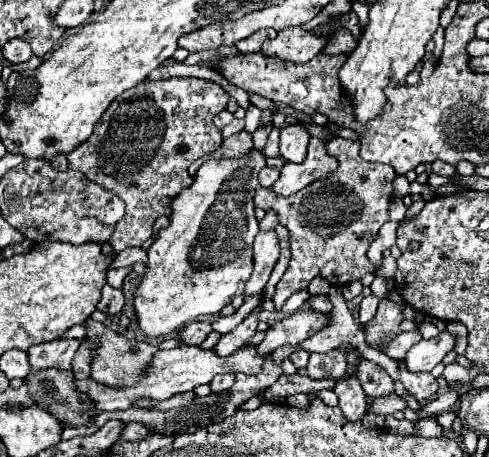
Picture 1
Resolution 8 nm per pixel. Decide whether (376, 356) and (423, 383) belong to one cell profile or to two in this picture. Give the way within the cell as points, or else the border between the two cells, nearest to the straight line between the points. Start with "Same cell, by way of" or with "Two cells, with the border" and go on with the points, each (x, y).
Two cells, with the border (399, 361), (400, 380), (402, 381), (404, 388), (419, 402)

